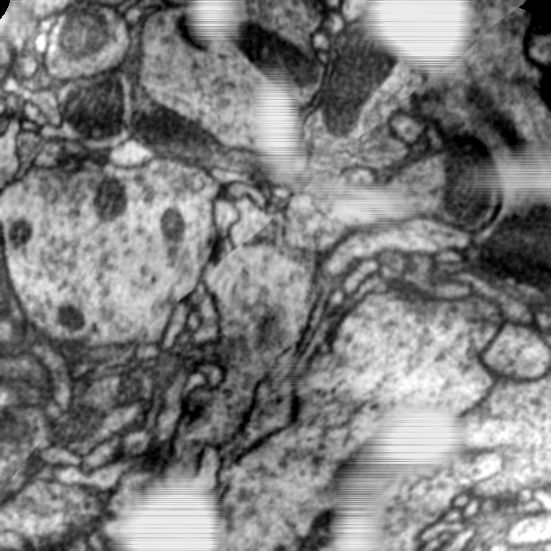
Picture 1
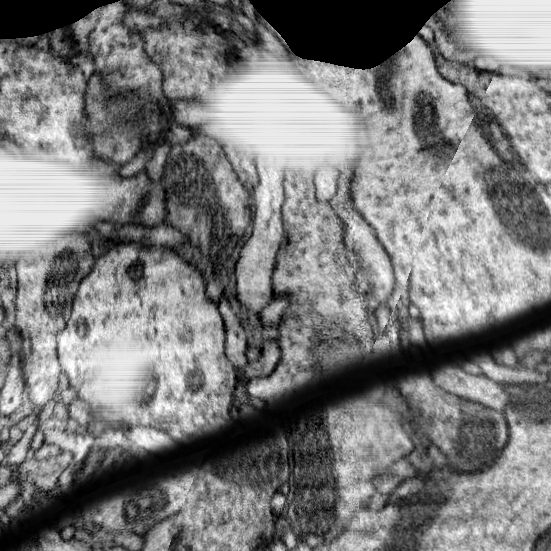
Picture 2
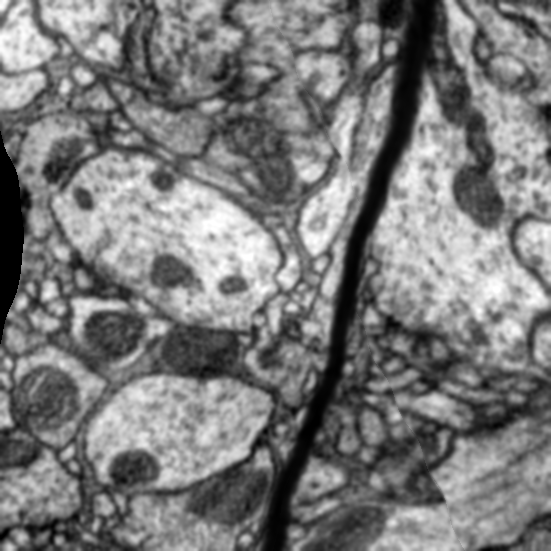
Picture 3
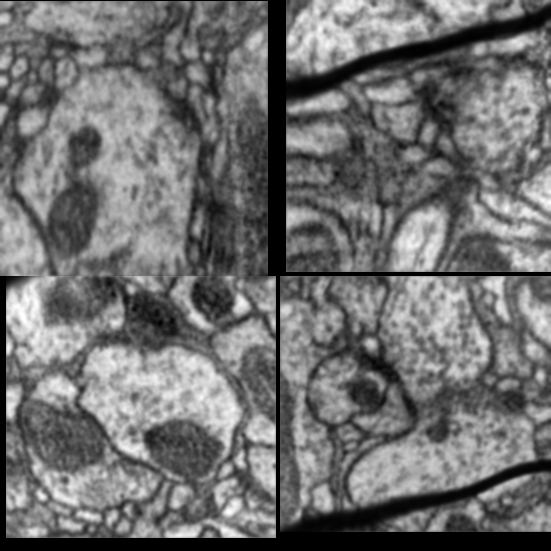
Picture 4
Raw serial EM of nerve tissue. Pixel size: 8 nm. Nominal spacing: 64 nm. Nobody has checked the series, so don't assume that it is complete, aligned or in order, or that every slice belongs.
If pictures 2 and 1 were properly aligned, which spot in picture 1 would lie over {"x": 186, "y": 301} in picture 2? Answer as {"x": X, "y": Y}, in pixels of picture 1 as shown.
{"x": 144, "y": 314}

